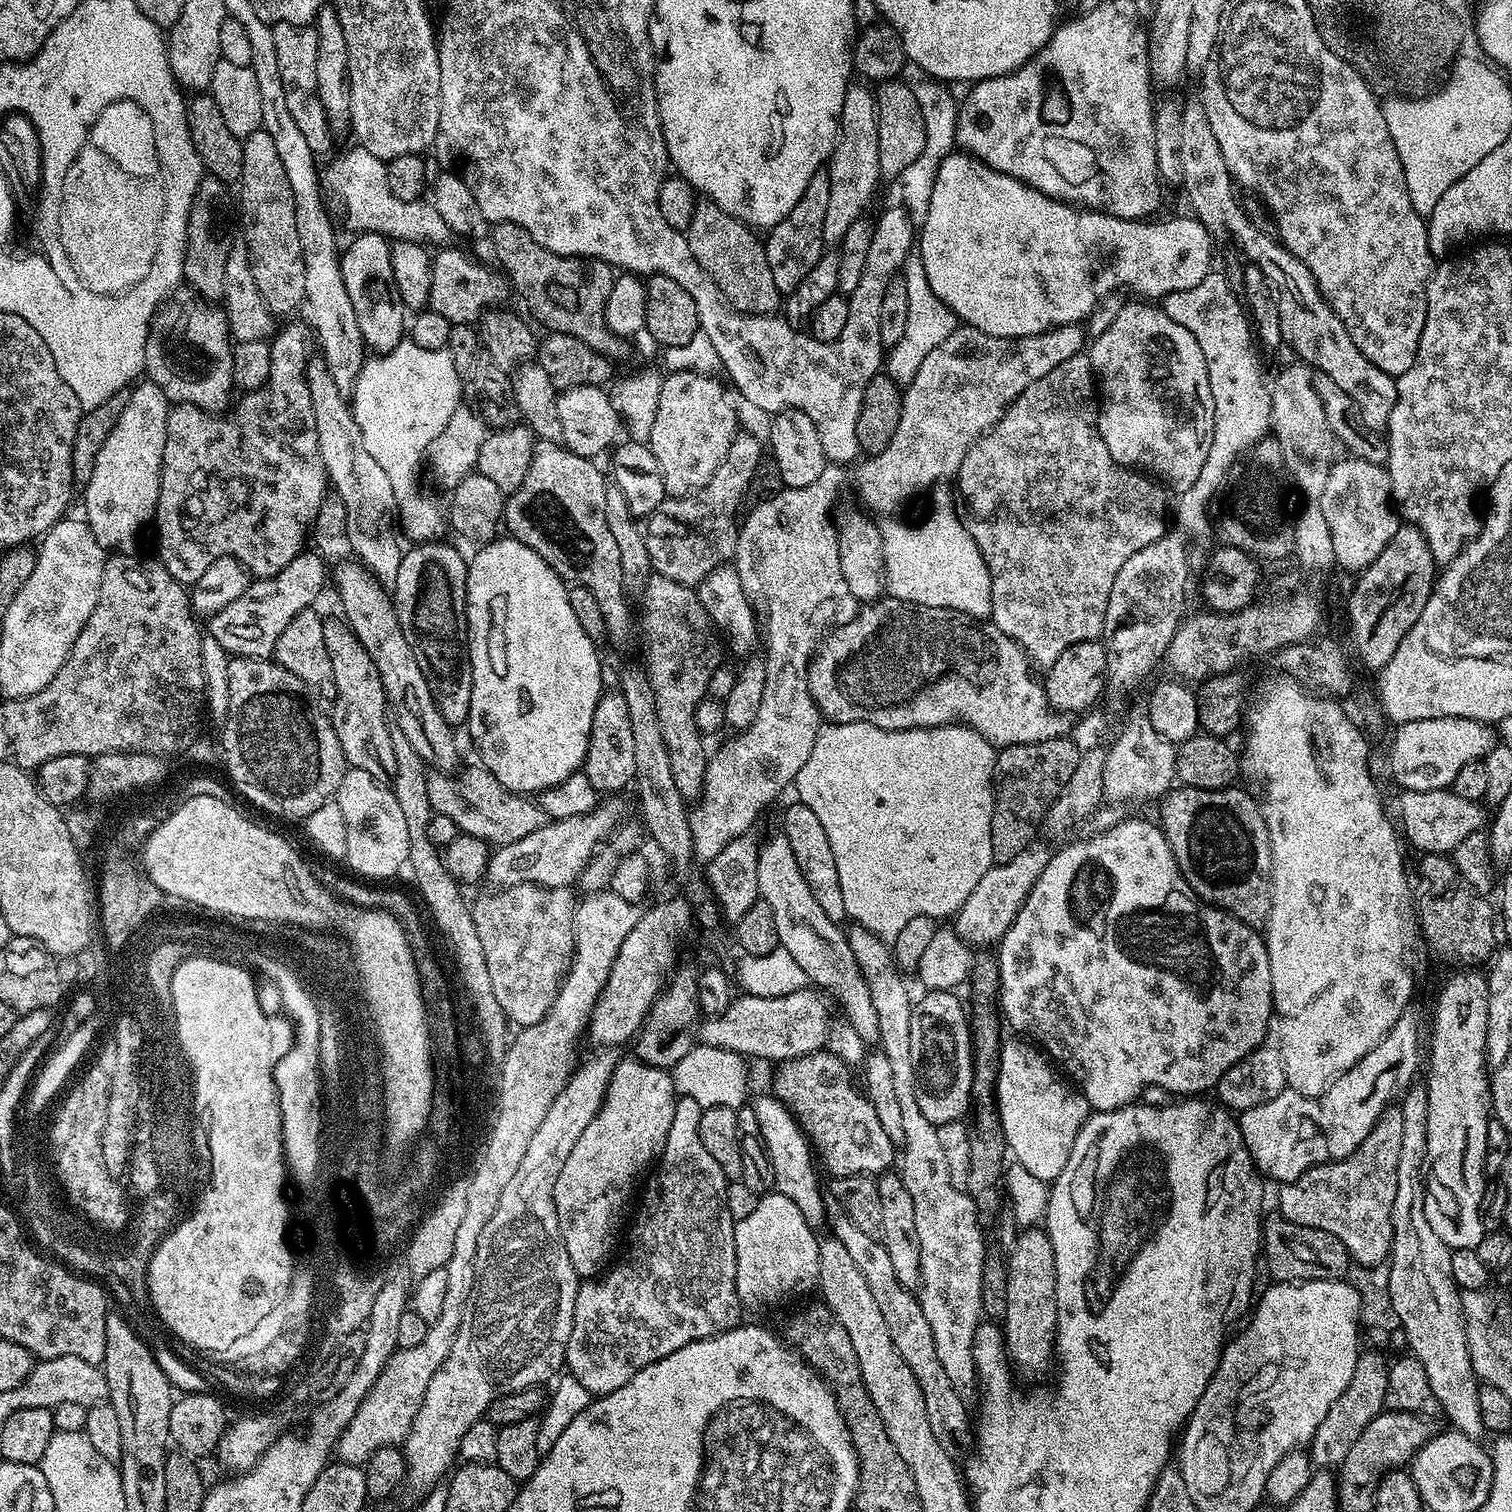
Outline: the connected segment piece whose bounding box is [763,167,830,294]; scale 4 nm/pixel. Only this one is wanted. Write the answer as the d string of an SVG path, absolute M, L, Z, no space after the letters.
M822 167L816 171L814 178L810 178L810 186L806 186L806 194L798 198L798 206L794 206L794 210L790 210L790 214L786 214L782 222L767 229L763 237L766 262L770 262L770 275L774 277L774 286L778 286L782 294L793 292L802 282L802 278L806 278L806 274L814 270L814 266L826 251L822 224L825 221L829 199L828 169Z

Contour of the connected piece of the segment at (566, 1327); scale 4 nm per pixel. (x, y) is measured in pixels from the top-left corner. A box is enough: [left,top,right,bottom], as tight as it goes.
[402,1046,622,1490]

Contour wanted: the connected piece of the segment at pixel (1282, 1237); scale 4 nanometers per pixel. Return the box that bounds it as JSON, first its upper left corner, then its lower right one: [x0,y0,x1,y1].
[1262,1214,1350,1282]

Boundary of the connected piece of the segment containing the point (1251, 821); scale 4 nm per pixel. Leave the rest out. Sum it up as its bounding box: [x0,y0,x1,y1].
[1158,786,1272,930]

